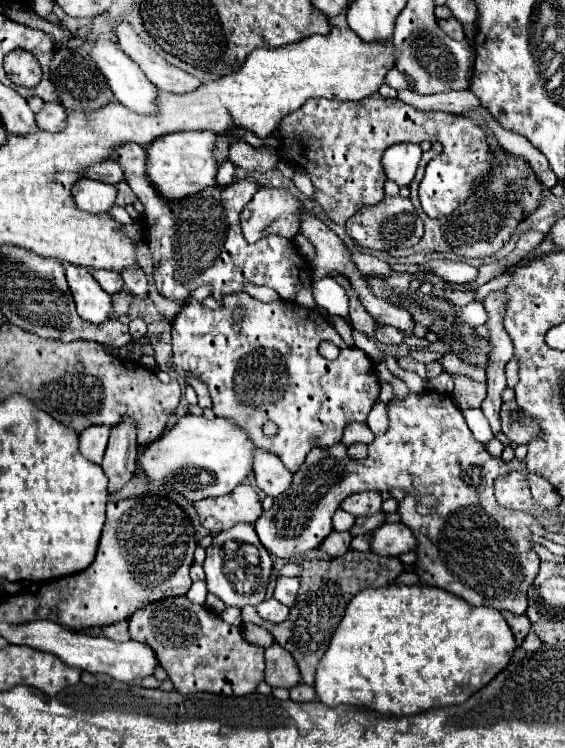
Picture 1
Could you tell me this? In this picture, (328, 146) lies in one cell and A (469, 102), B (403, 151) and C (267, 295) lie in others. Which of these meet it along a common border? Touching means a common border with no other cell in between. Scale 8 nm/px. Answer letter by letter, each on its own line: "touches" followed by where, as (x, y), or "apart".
A: touches (426, 110)
B: touches (388, 148)
C: apart

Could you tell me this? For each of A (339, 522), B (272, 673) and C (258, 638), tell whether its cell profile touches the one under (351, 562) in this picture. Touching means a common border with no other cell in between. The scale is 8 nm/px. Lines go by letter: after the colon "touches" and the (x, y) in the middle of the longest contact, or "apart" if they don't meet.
A: apart
B: touches (292, 657)
C: touches (270, 632)

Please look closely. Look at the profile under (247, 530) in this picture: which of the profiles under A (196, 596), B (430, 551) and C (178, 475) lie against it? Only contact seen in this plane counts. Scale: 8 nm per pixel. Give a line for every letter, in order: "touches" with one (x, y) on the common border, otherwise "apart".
A: touches (206, 587)
B: touches (260, 540)
C: apart

